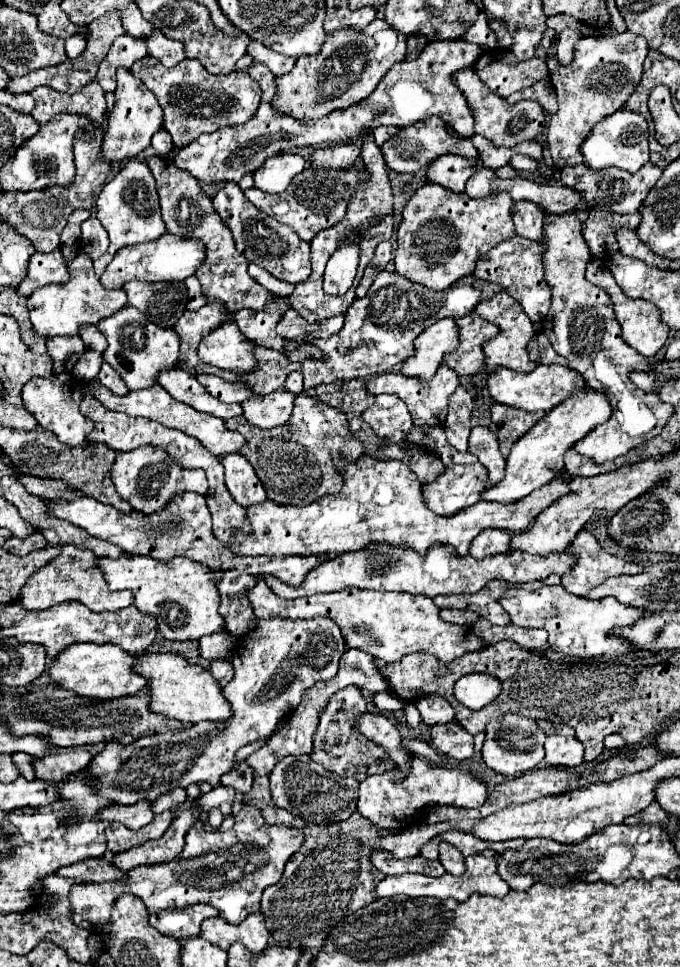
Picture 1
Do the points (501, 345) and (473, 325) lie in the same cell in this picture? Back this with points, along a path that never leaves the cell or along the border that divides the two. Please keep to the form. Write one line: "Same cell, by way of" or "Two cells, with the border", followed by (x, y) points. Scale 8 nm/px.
Two cells, with the border (474, 311), (479, 317), (491, 323), (496, 323), (500, 328), (497, 337), (483, 345), (485, 367)

